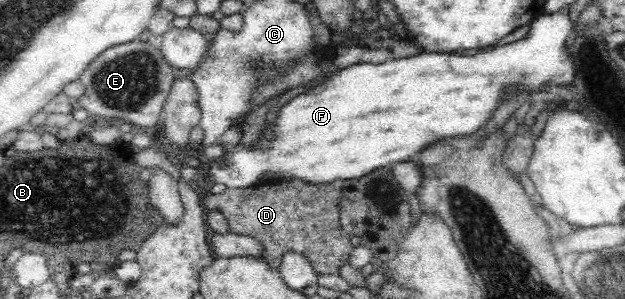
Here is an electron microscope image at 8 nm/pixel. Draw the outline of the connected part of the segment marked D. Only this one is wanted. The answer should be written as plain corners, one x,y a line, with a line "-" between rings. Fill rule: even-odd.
270,181
249,188
226,188
222,193
210,194
201,199
203,207
221,212
227,220
228,231
239,235
254,237
262,245
260,258
272,268
278,267
287,251
299,253
310,260
316,274
339,275
339,269
347,265
351,252
352,237
340,225
339,205
341,191
333,185
308,185
300,181
-
303,236
308,245
290,246
290,239

